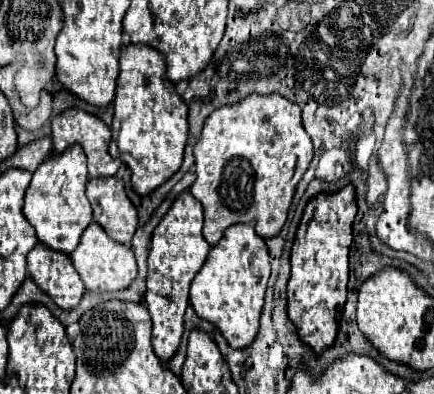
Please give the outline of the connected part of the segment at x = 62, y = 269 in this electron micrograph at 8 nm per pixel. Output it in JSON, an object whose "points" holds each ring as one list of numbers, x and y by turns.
{"points":[[39,242,27,254,27,268,35,284,49,294,59,308,73,310,79,304,85,286,79,274,73,270,71,258,67,254,51,250]]}

